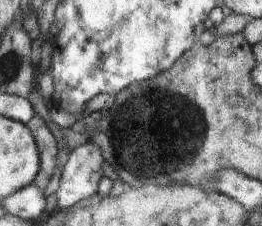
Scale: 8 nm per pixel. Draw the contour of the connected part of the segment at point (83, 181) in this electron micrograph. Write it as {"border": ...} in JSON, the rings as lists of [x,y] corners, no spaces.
{"border":[[[89,139],[70,152],[67,163],[62,166],[60,185],[56,191],[58,209],[68,209],[98,194],[98,185],[104,175],[103,163],[99,147]]]}

